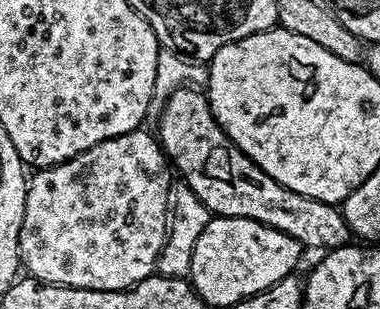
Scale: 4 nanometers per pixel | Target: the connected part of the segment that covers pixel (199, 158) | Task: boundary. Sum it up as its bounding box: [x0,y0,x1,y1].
[157,87,353,251]

